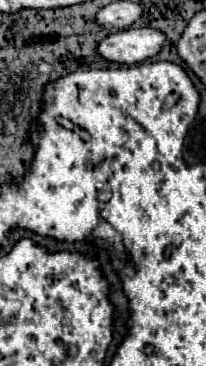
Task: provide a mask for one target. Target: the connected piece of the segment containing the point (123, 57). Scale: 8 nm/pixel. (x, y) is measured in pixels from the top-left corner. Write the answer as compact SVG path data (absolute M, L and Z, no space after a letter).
M153 27L125 29L101 41L99 53L107 61L133 65L133 63L143 63L155 57L161 51L163 43L165 43L163 31L155 31Z

